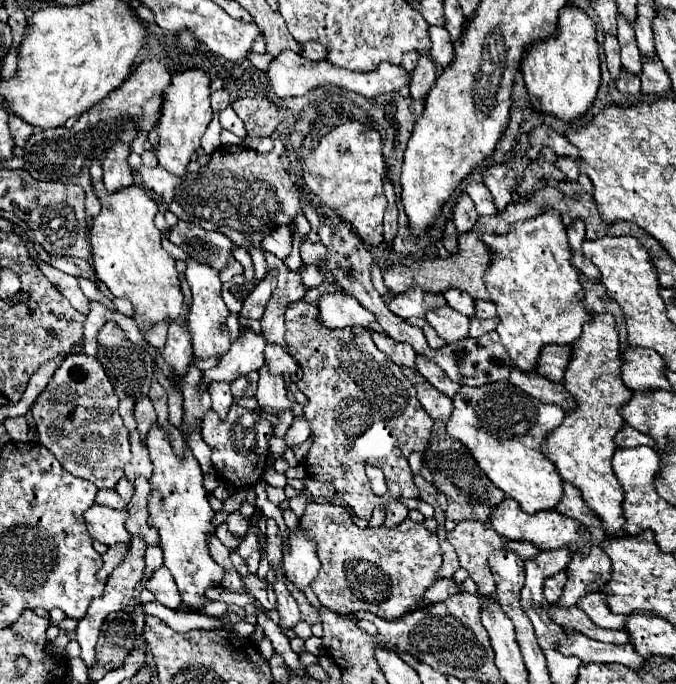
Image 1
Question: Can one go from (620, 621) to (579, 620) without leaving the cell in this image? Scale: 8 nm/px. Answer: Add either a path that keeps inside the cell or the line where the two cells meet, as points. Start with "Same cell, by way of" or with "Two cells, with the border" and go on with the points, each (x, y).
Two cells, with the border (577, 607), (580, 608), (582, 612), (585, 612), (592, 619), (592, 622), (595, 622), (598, 626), (601, 626), (602, 628), (625, 629)

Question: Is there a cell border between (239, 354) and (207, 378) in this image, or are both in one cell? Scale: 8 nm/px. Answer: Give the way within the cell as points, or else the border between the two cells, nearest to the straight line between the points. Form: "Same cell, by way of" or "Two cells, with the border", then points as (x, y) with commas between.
Same cell, by way of (224, 371)

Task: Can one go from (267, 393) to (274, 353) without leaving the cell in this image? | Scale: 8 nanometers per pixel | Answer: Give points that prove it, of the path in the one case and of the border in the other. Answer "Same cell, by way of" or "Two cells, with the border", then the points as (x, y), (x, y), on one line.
Two cells, with the border (266, 364), (268, 365), (269, 371), (271, 371), (273, 375), (280, 375), (283, 377)

